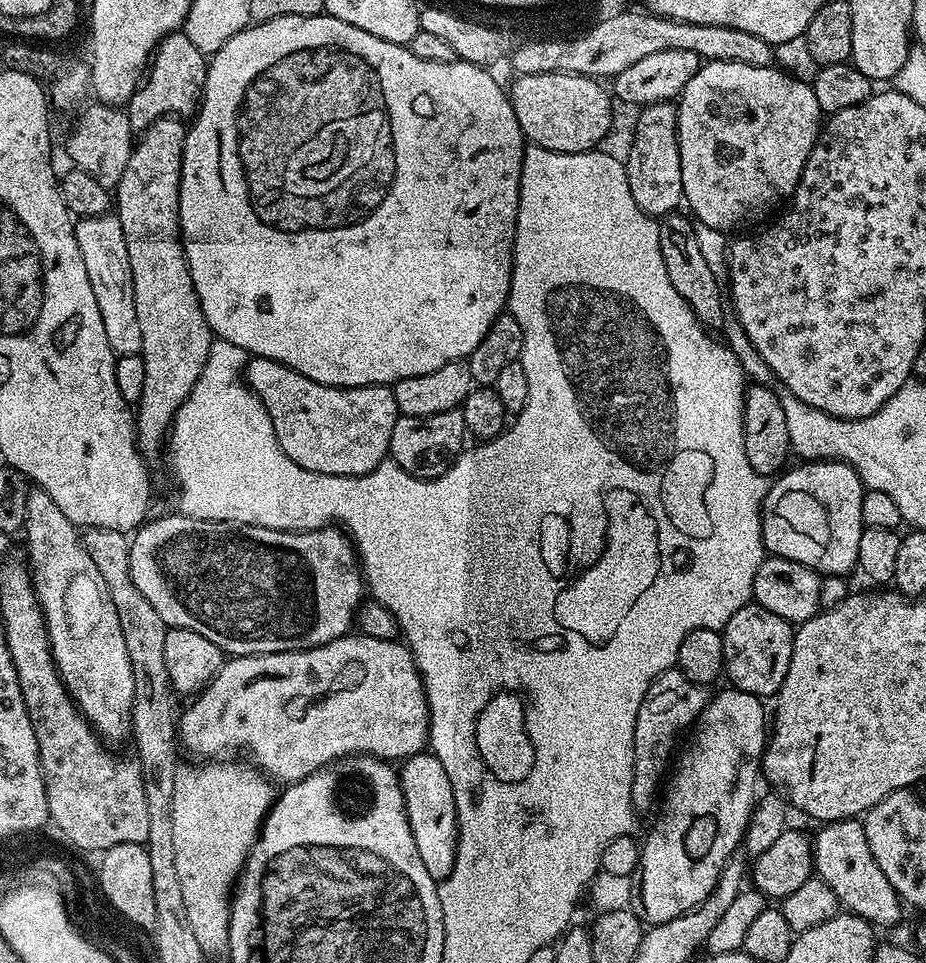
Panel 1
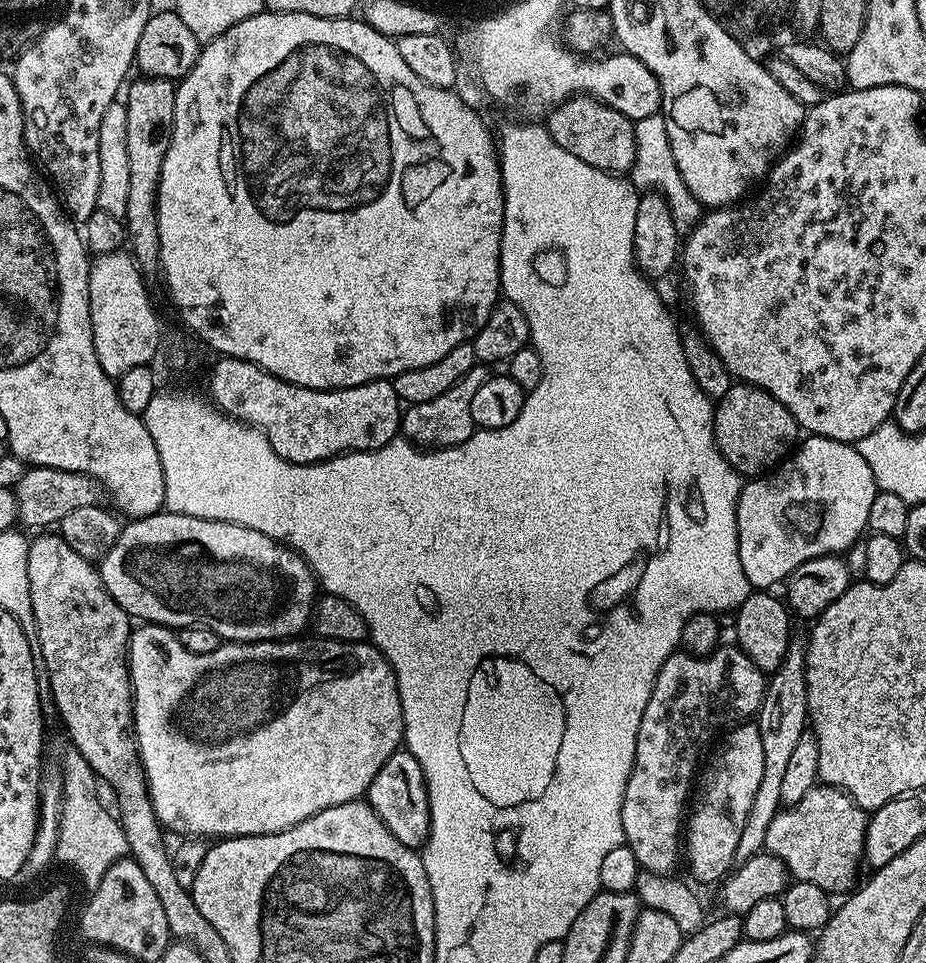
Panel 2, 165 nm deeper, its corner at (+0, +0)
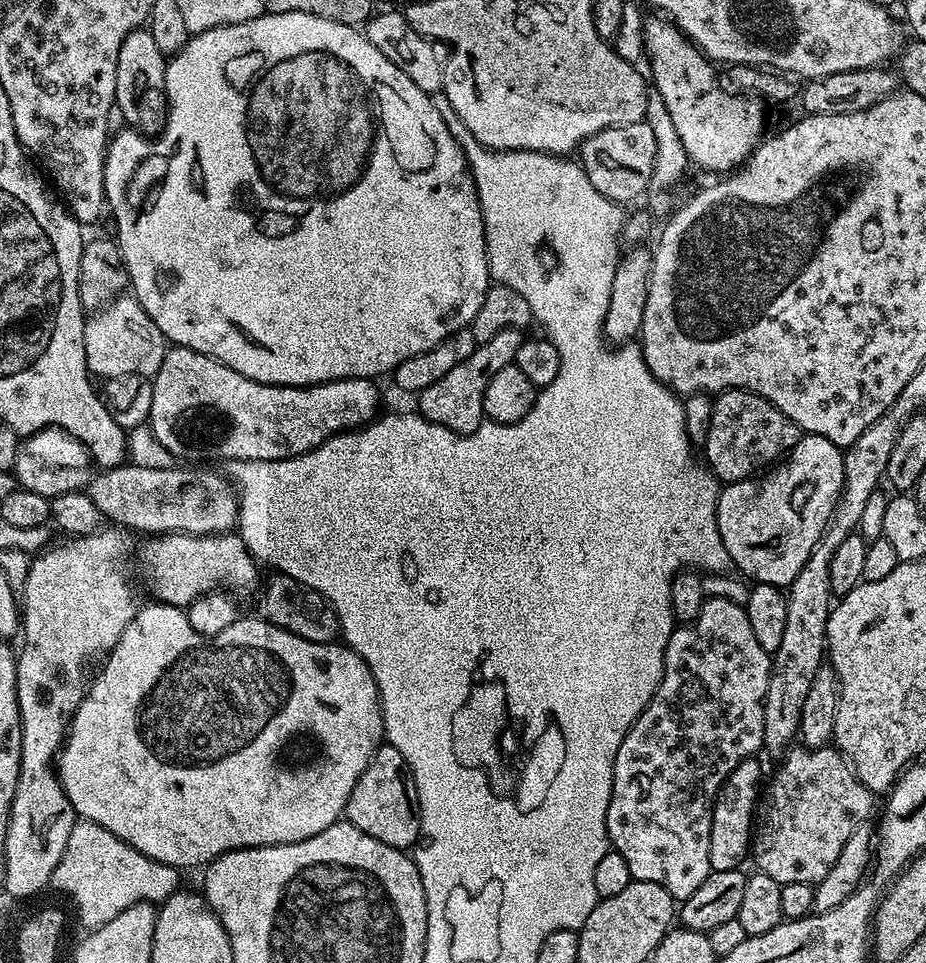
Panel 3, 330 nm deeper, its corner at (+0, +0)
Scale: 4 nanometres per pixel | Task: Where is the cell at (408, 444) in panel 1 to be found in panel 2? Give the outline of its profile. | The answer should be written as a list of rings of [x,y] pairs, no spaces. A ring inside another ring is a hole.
[[[477,362],[470,370],[470,374],[466,374],[466,378],[462,378],[454,386],[450,386],[450,390],[446,390],[446,394],[438,394],[438,398],[433,398],[431,402],[407,405],[402,412],[403,435],[413,444],[423,446],[428,450],[452,448],[456,444],[469,440],[477,431],[470,406],[474,403],[474,394],[482,387],[482,382],[488,380],[489,375],[489,369]]]

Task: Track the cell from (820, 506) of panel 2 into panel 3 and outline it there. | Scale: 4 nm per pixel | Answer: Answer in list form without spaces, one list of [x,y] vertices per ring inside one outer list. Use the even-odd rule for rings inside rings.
[[[807,434],[801,435],[800,441],[771,470],[733,484],[724,484],[720,497],[716,499],[716,521],[718,534],[722,534],[726,554],[730,554],[735,571],[749,576],[756,584],[791,584],[826,530],[843,488],[844,452],[826,438]]]

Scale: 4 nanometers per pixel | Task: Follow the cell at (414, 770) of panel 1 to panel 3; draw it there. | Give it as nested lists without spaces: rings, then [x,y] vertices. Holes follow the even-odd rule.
[[[381,743],[370,766],[366,766],[362,778],[358,778],[348,799],[346,820],[358,826],[362,834],[370,834],[370,838],[378,838],[378,842],[401,850],[411,849],[420,839],[420,807],[414,778],[406,758],[402,758],[392,744]]]

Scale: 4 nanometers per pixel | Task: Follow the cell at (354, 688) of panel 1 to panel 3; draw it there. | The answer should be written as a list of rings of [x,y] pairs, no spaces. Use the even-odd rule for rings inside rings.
[[[148,602],[145,608],[144,605],[137,607],[136,616],[130,626],[122,630],[122,638],[118,638],[104,662],[104,669],[97,674],[96,681],[87,685],[84,700],[74,714],[64,746],[58,753],[60,785],[79,819],[110,830],[110,834],[122,838],[122,842],[134,846],[134,850],[146,854],[146,858],[154,858],[171,868],[199,869],[217,860],[224,852],[302,842],[314,838],[314,834],[322,834],[322,830],[345,815],[358,778],[362,778],[366,766],[370,766],[385,739],[380,695],[367,662],[357,652],[340,642],[315,644],[259,618],[237,618],[234,626],[222,630],[222,634],[205,638],[190,626],[185,609]]]

